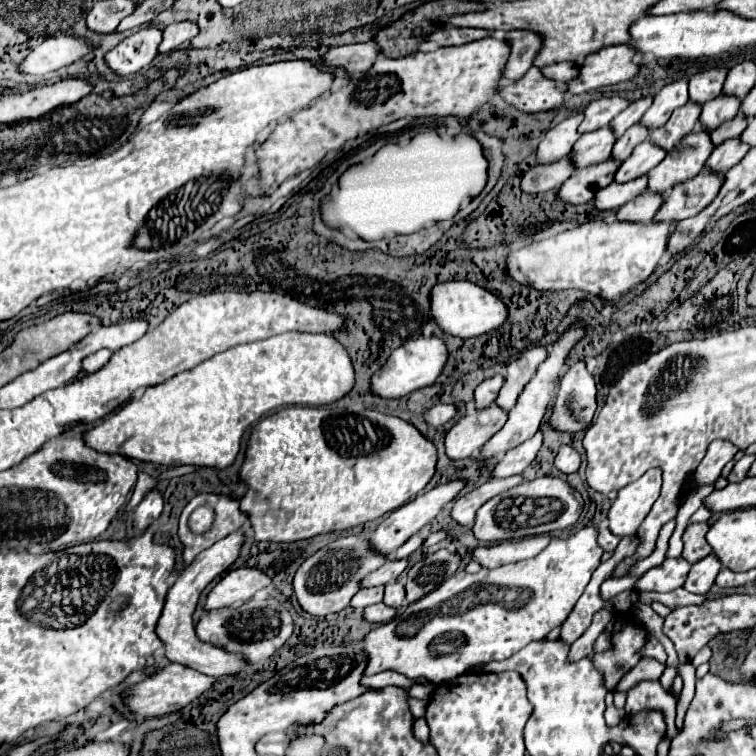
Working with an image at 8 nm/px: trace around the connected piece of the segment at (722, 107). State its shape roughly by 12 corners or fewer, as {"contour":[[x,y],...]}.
{"contour":[[717,96],[703,104],[699,116],[707,130],[735,118],[741,100]]}

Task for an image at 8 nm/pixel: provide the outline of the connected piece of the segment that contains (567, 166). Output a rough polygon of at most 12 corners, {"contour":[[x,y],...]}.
{"contour":[[571,156],[537,164],[525,172],[521,190],[529,194],[561,188],[575,172]]}

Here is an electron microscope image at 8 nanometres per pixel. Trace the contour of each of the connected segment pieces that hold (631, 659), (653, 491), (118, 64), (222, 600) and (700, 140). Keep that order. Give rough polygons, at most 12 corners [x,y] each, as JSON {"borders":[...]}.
{"borders":[[[635,622],[613,632],[611,650],[591,654],[613,692],[641,660],[647,632]],[[661,470],[619,490],[609,530],[631,536],[661,492]],[[163,32],[131,34],[105,56],[121,76],[139,72],[159,54]],[[255,568],[231,570],[209,592],[205,610],[247,602],[271,580]],[[705,128],[685,136],[649,172],[649,188],[671,188],[701,172],[713,152]]]}

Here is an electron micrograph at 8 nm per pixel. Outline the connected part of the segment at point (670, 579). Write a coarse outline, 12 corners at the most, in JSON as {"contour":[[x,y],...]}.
{"contour":[[667,558],[651,568],[635,590],[671,592],[681,588],[691,564]]}

